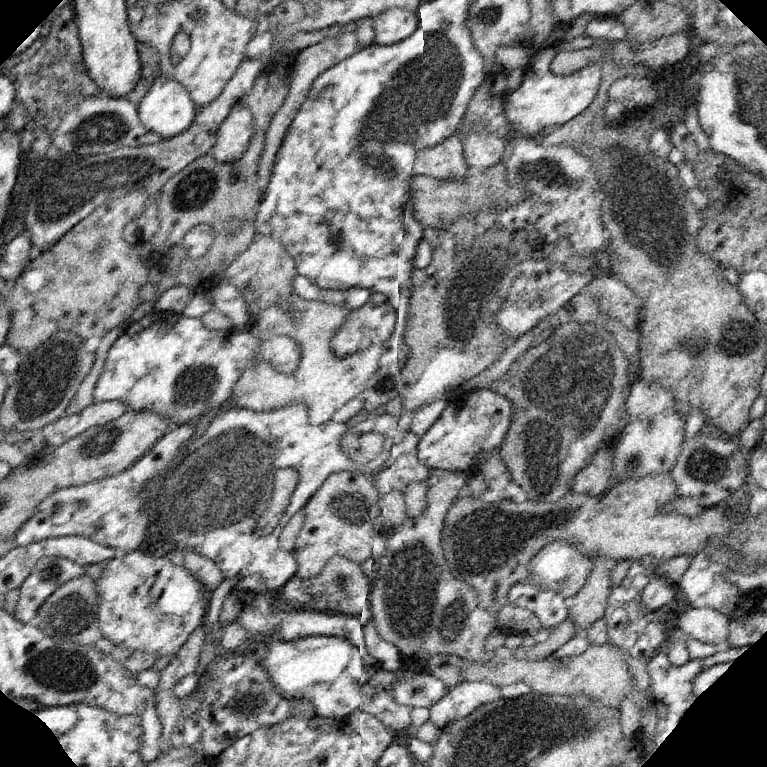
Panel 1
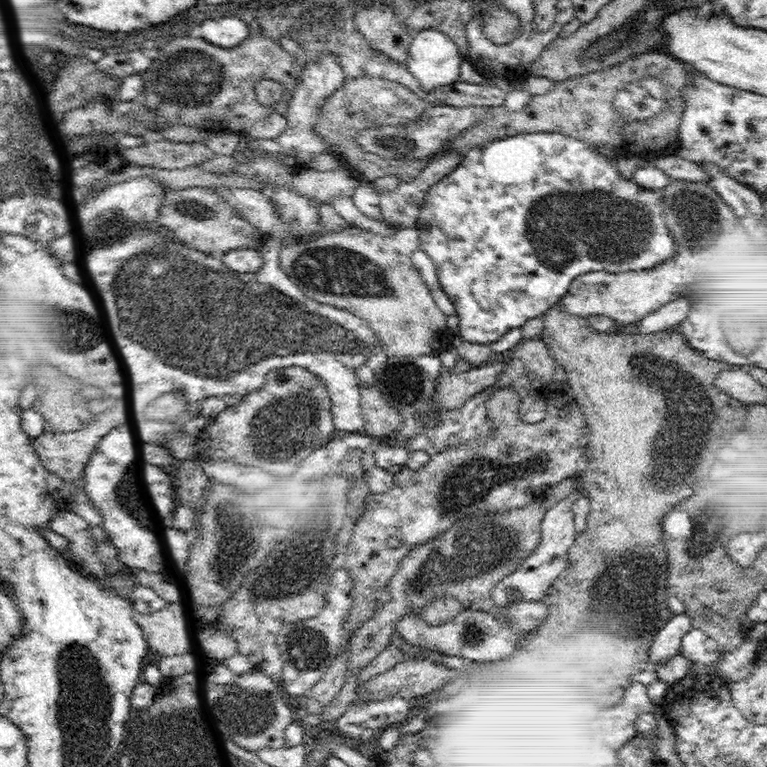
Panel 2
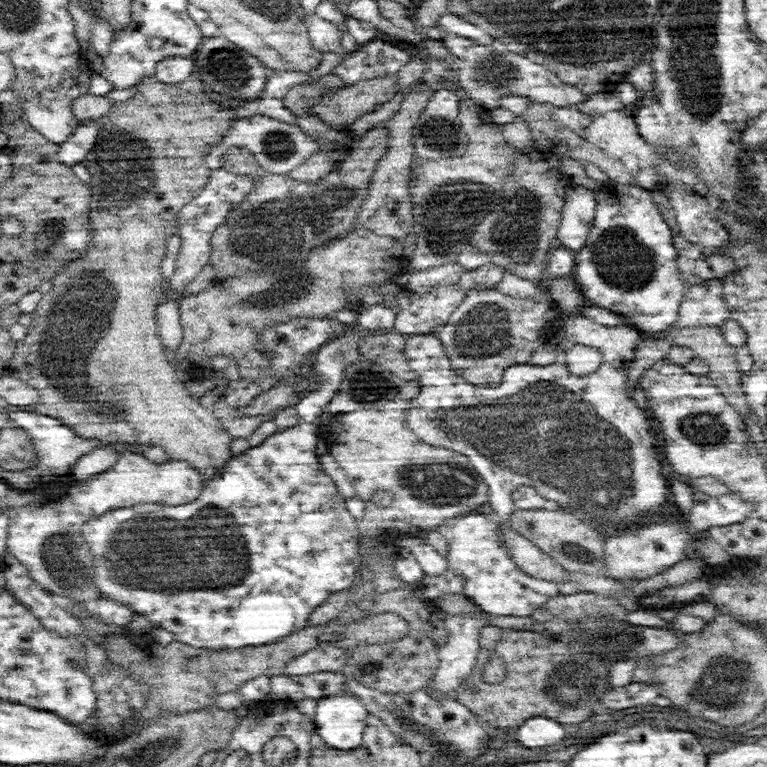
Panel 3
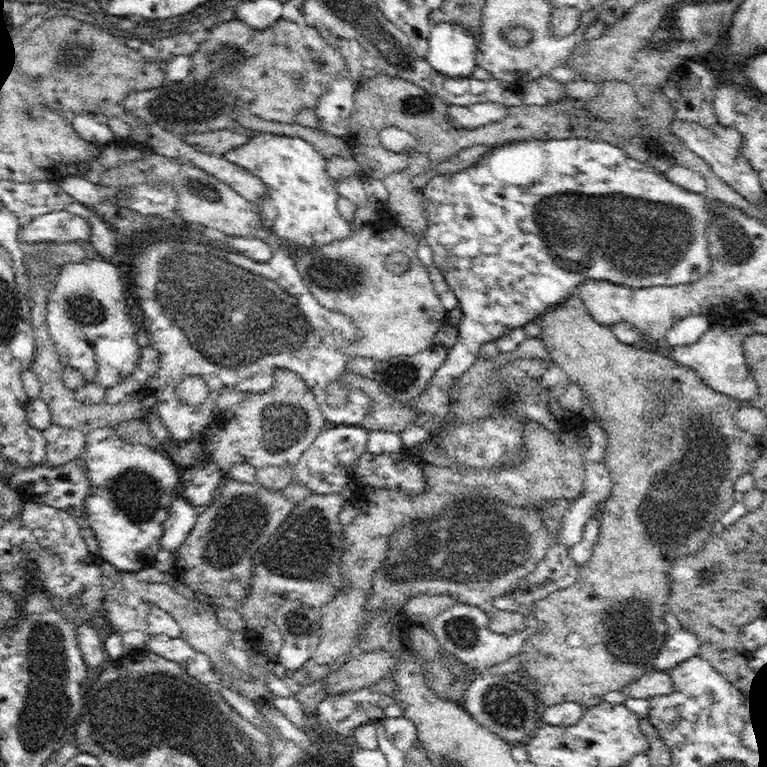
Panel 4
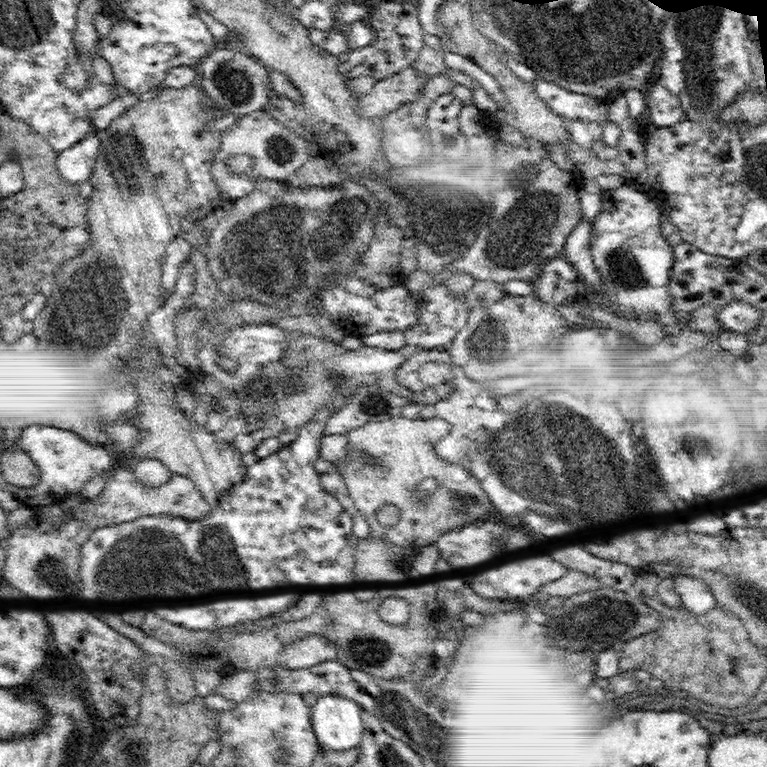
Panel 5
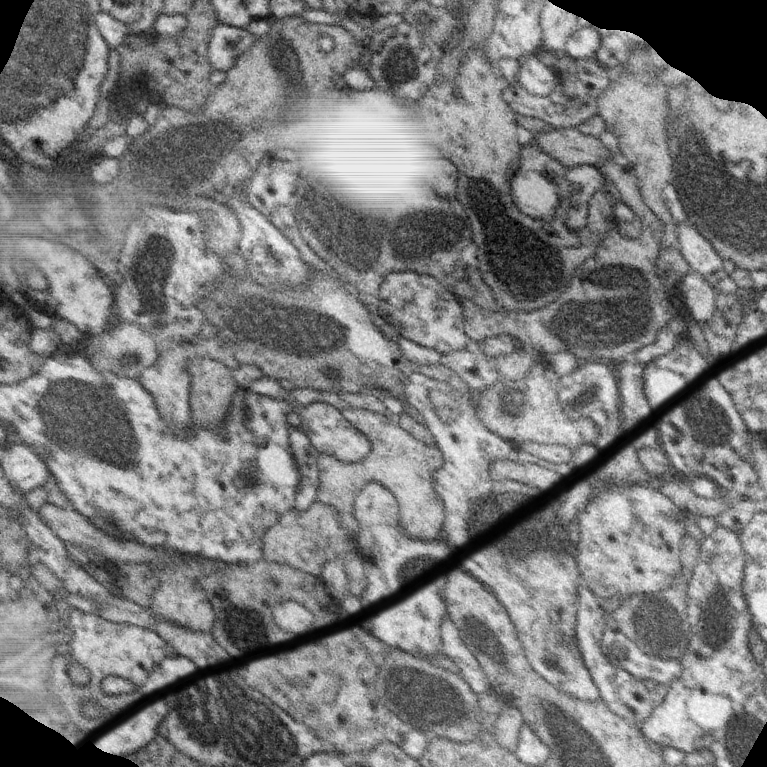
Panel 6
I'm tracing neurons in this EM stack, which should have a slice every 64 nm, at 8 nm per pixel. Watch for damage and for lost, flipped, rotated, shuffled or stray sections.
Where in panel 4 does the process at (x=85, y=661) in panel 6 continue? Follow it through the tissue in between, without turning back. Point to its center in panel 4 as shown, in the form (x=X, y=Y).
(x=509, y=64)

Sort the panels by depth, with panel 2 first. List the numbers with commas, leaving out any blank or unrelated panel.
2, 3, 4, 5, 1, 6

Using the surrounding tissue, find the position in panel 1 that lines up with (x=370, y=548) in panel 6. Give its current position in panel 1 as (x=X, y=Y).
(x=239, y=338)

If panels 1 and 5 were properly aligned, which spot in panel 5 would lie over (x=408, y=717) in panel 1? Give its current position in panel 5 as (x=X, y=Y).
(x=623, y=135)

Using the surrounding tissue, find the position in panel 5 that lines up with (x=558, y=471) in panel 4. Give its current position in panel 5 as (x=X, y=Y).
(x=206, y=333)

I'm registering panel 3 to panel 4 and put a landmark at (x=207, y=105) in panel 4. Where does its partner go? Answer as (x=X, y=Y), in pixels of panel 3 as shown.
(x=585, y=642)

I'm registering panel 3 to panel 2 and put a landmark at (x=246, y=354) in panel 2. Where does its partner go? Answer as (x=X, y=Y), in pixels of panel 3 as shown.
(x=519, y=403)

